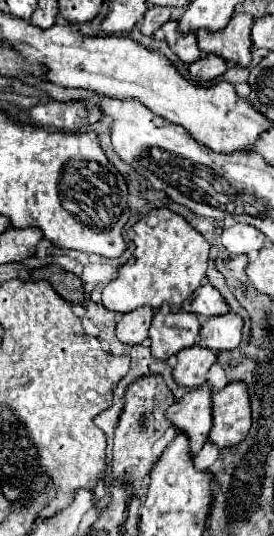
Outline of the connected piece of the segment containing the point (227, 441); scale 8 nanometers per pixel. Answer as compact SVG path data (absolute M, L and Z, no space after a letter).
M228 383L224 389L216 391L212 397L212 417L214 425L208 439L218 447L232 447L246 439L252 427L250 395L246 383Z

